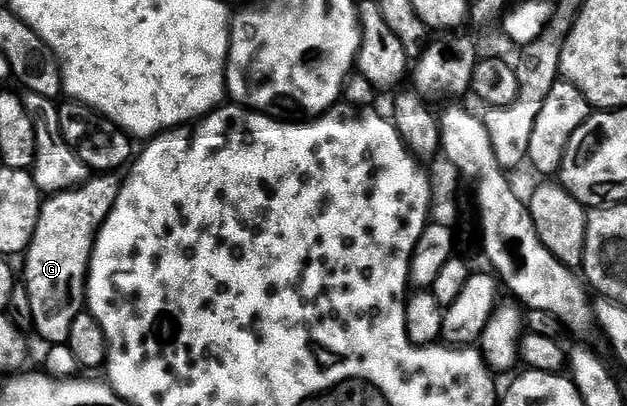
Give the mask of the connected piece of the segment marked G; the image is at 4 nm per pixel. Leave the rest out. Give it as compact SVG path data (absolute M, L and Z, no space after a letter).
M95 174L80 188L71 188L67 192L48 195L43 202L43 209L37 222L37 230L33 234L33 242L29 242L25 259L22 261L21 284L29 294L29 303L33 309L33 332L41 339L48 340L48 345L66 344L69 329L77 319L77 314L85 310L87 303L87 272L91 269L91 255L95 249L95 240L99 237L105 218L113 210L117 202L117 194L121 180L115 174Z

